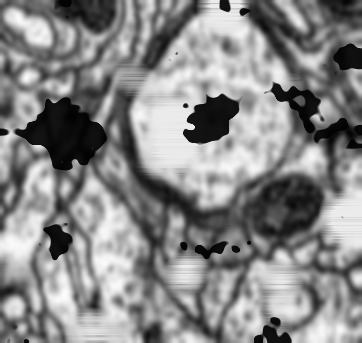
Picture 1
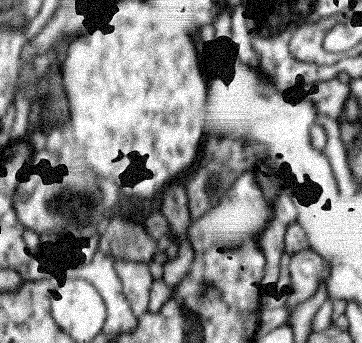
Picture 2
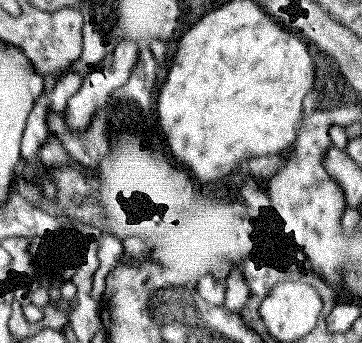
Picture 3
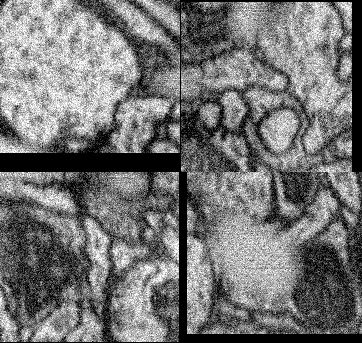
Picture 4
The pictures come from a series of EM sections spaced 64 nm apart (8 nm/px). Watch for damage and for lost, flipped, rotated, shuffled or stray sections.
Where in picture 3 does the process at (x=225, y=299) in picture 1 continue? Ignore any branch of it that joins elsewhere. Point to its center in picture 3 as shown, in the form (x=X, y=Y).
(x=217, y=268)

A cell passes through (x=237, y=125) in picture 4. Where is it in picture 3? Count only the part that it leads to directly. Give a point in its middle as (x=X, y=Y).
(x=239, y=294)

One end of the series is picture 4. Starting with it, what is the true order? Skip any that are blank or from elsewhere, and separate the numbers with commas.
4, 3, 2, 1

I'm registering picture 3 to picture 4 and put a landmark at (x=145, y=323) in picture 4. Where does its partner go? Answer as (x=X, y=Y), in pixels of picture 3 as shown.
(x=141, y=324)

